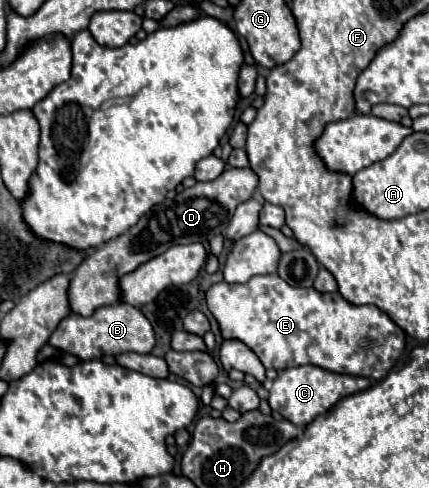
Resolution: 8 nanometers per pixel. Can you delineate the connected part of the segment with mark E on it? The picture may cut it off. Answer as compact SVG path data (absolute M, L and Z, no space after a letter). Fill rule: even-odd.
M256 275L242 285L230 285L226 281L208 289L208 309L220 323L224 339L240 339L262 361L266 369L288 369L300 365L318 365L334 373L362 375L368 379L382 379L388 369L400 359L406 347L406 333L390 321L390 317L376 305L352 305L338 291L320 293L314 287L292 287L280 275Z

